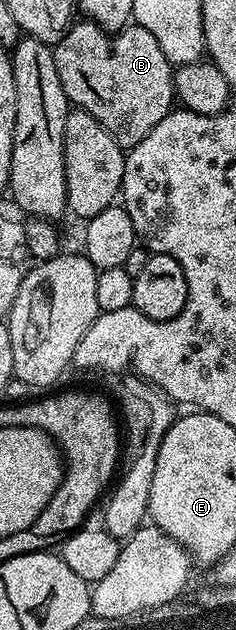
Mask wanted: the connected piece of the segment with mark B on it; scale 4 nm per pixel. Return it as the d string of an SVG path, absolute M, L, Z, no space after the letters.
M80 19L68 26L67 33L55 45L52 53L54 63L57 64L58 78L69 102L75 108L85 109L87 113L94 115L94 119L98 119L98 123L106 127L109 135L125 151L142 143L142 139L146 139L146 135L150 135L150 131L154 131L154 127L158 127L158 123L162 123L164 116L174 108L174 67L166 59L162 47L158 47L154 35L146 31L146 27L129 23L119 33L109 35L92 21Z

